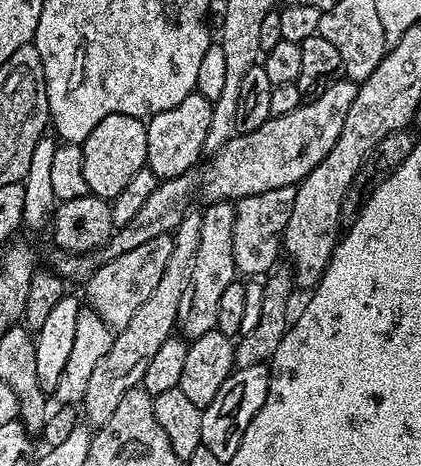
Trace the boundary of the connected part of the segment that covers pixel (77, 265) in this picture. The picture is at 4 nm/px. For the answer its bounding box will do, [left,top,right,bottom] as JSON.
[46,79,359,282]

